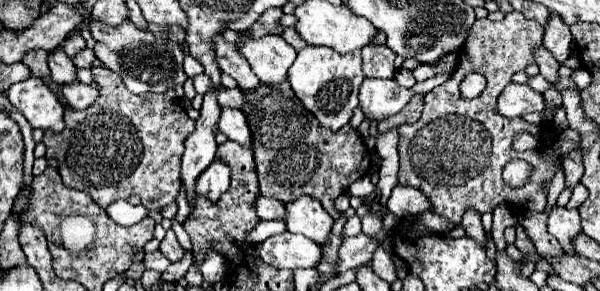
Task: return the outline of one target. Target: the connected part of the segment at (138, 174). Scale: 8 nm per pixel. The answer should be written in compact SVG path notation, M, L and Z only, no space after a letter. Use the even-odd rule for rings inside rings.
M31 51L31 55L23 57L23 63L29 67L31 77L41 77L47 87L55 91L61 105L67 105L63 115L65 129L61 133L45 131L43 135L43 143L47 147L45 157L57 159L59 173L67 187L87 191L99 207L107 207L115 199L139 195L145 209L161 211L177 199L181 189L179 159L183 155L185 139L195 131L195 121L187 117L183 103L173 89L167 89L165 93L135 95L127 91L119 75L105 67L93 67L91 75L97 83L99 97L91 107L75 111L69 107L59 85L47 71L47 51ZM77 161L99 163L97 169L101 171L97 173L101 175L101 181L95 183L87 171L77 171Z

